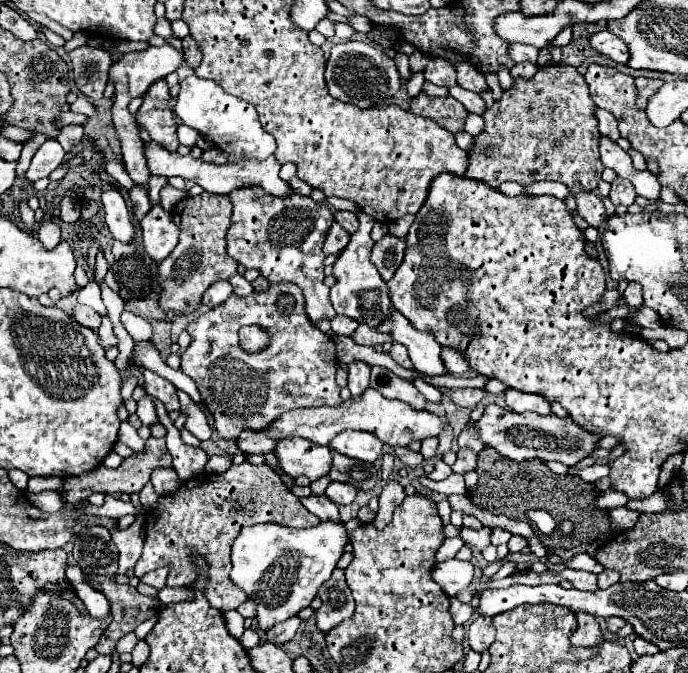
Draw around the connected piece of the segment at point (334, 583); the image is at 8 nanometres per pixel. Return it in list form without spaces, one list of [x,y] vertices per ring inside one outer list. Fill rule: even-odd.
[[[336,568],[330,580],[326,580],[320,586],[318,596],[322,600],[322,606],[316,610],[316,618],[318,618],[318,628],[322,632],[332,630],[342,620],[354,614],[354,598],[340,568]]]

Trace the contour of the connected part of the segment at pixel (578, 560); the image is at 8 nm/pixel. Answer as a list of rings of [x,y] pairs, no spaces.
[[[576,554],[574,558],[568,560],[566,566],[572,568],[572,570],[586,570],[586,572],[592,572],[592,574],[600,574],[604,570],[602,564],[598,564],[590,554]]]

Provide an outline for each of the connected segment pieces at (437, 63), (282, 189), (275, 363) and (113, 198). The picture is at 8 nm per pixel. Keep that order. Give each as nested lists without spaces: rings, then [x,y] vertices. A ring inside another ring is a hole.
[[[430,58],[424,70],[424,78],[436,86],[454,86],[456,84],[456,70],[450,62],[442,62],[444,58]]]
[[[151,140],[149,144],[144,144],[144,155],[150,174],[158,174],[167,178],[179,176],[184,180],[192,180],[210,194],[230,194],[232,190],[242,188],[242,186],[262,186],[266,192],[280,196],[280,198],[292,192],[292,188],[284,180],[280,180],[280,163],[274,156],[270,156],[268,160],[236,160],[224,166],[216,166],[216,164],[204,162],[202,158],[194,158],[190,154],[180,156],[176,152],[168,152],[154,140]]]
[[[280,282],[272,284],[266,292],[252,292],[252,296],[228,296],[224,304],[208,310],[206,314],[198,316],[194,322],[186,326],[186,332],[192,336],[190,346],[186,352],[182,352],[182,372],[190,376],[204,402],[206,408],[214,416],[214,426],[220,434],[220,438],[226,440],[236,440],[236,436],[244,428],[264,428],[272,420],[276,420],[278,414],[294,408],[314,408],[314,406],[340,406],[340,386],[336,384],[336,346],[330,336],[320,332],[306,316],[304,310],[304,296],[300,294],[300,288],[292,282]],[[280,296],[292,296],[294,298],[294,310],[292,312],[282,312],[278,308],[278,298]],[[242,326],[260,326],[262,330],[268,332],[270,340],[268,344],[250,354],[242,350],[238,330]]]
[[[112,188],[108,192],[102,192],[102,202],[106,210],[106,224],[114,236],[114,240],[120,240],[122,244],[130,244],[134,240],[134,224],[130,220],[130,212],[126,208],[126,202],[122,194]]]

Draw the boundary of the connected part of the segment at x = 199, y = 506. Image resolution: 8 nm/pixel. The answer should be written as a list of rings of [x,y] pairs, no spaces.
[[[244,460],[240,466],[232,464],[230,470],[226,470],[224,474],[212,474],[212,472],[204,472],[188,482],[184,482],[174,494],[168,496],[160,496],[156,508],[146,512],[146,542],[144,542],[144,552],[140,556],[140,560],[134,566],[134,574],[138,578],[142,578],[144,574],[168,566],[167,586],[192,586],[198,578],[198,568],[196,564],[190,560],[190,554],[200,554],[208,564],[210,564],[210,578],[206,584],[206,592],[204,596],[208,598],[208,602],[214,608],[224,608],[224,610],[234,610],[238,608],[242,602],[248,600],[248,596],[230,580],[230,548],[232,542],[236,540],[236,536],[240,534],[240,530],[244,526],[254,526],[254,524],[262,524],[262,522],[276,522],[282,526],[292,526],[292,528],[310,528],[310,526],[318,526],[320,520],[316,516],[312,516],[308,510],[302,508],[300,500],[284,486],[284,482],[280,480],[278,474],[274,474],[274,470],[268,464],[260,464],[254,466],[248,460]]]

